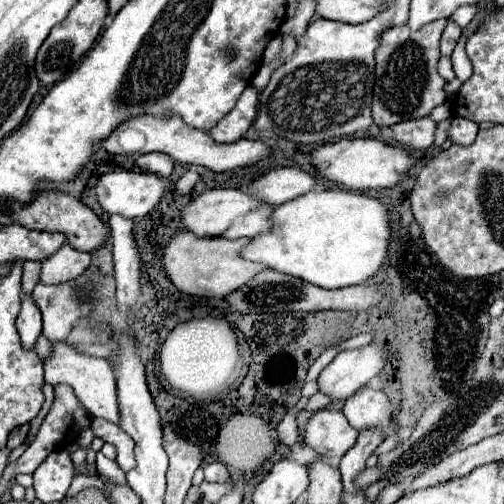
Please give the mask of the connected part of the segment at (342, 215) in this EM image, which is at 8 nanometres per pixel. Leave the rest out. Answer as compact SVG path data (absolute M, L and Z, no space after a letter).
M312 190L306 196L298 196L298 200L290 200L288 204L276 206L270 216L270 232L254 236L248 246L242 248L242 258L254 260L270 270L288 276L298 276L300 280L318 284L320 288L346 288L354 284L364 284L378 272L380 264L386 258L388 238L388 210L380 200L350 190Z

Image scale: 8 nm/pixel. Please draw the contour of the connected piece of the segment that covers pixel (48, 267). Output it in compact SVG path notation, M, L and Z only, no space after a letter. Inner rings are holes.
M64 244L54 256L42 260L40 284L62 284L80 276L90 264L90 254L74 250L70 244Z

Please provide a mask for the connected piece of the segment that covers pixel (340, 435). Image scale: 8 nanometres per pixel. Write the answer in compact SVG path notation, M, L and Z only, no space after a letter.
M318 410L306 424L302 444L312 448L322 458L344 456L354 446L356 430L348 424L340 410Z

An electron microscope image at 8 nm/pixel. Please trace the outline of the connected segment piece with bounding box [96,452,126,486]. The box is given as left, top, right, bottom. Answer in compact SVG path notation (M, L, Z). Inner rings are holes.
M102 452L96 454L96 468L98 468L98 474L110 482L110 484L118 484L118 486L126 486L126 476L124 472L118 468L118 464L114 460L108 460Z

